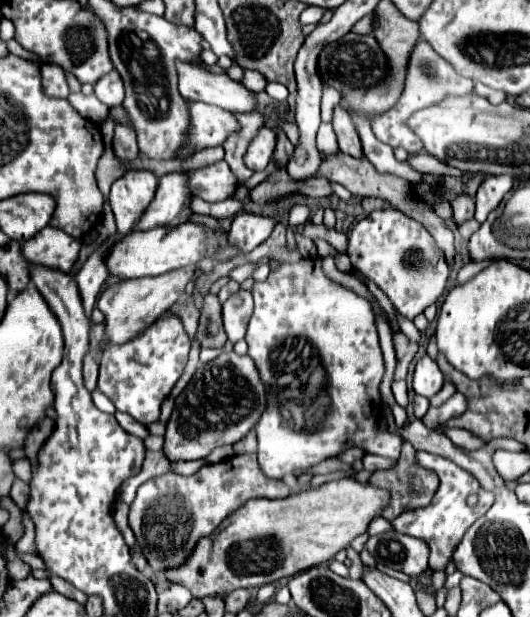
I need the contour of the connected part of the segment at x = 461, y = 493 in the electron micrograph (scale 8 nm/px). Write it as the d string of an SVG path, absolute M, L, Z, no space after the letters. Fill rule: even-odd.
M417 451L415 459L419 467L423 469L431 469L439 475L441 479L441 485L433 497L433 501L429 503L429 507L423 507L423 509L407 509L403 511L399 517L395 517L391 521L391 527L397 531L397 533L405 533L405 535L411 535L411 537L419 537L423 539L429 549L431 549L431 557L429 557L429 567L433 571L439 571L439 569L445 569L453 551L457 549L459 541L463 539L465 531L481 517L489 511L489 507L493 505L493 493L487 493L481 489L481 485L477 483L477 479L467 473L465 469L461 469L459 465L455 465L453 461L449 459L443 459L443 457L437 457L437 455L429 455L425 451ZM471 493L477 493L479 495L479 501L475 507L469 507L467 505L467 497Z

